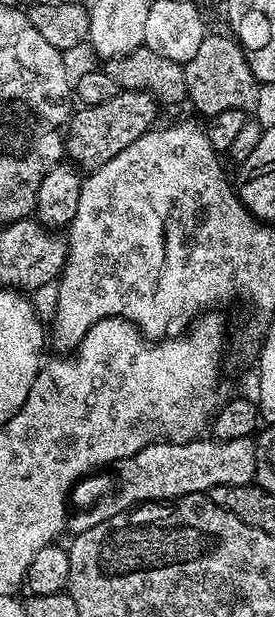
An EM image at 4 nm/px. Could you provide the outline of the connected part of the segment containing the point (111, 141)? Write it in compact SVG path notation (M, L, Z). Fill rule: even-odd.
M124 90L102 105L80 106L65 124L66 158L83 173L101 169L105 161L113 161L121 149L129 149L133 141L156 126L155 107L157 101L152 95Z

